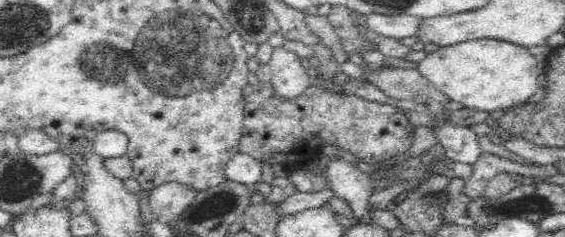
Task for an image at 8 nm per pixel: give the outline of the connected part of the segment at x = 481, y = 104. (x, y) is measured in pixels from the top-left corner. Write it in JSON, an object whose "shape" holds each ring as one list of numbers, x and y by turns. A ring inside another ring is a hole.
{"shape":[[478,39,439,47,437,52,430,53,427,58,421,60,416,69,451,101,459,102,464,108,491,113,528,102,529,97,540,88,539,75,542,72,537,70,537,65,538,61,524,46,495,39]]}

